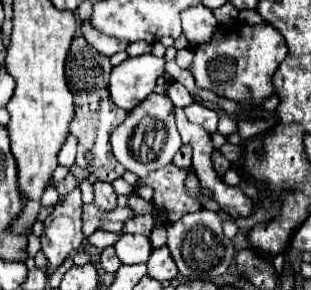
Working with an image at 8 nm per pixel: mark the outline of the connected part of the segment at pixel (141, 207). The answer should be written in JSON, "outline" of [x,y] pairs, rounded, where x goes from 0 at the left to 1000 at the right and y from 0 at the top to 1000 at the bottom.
{"outline":[[[431,672],[412,676],[412,714],[418,714],[437,745],[486,738],[495,717],[489,697],[473,697],[450,679]]]}

